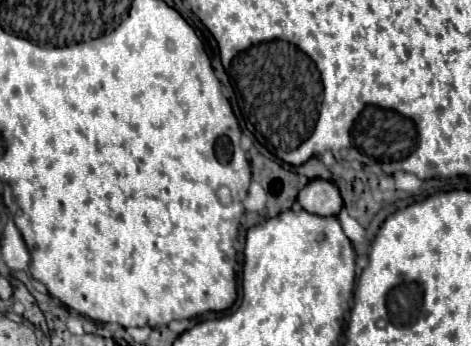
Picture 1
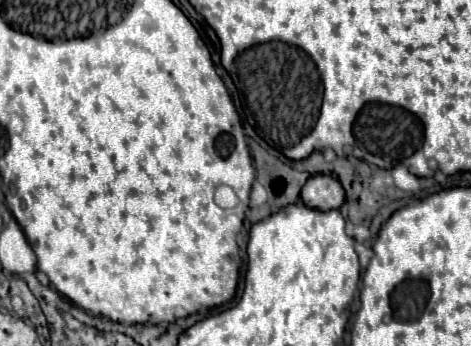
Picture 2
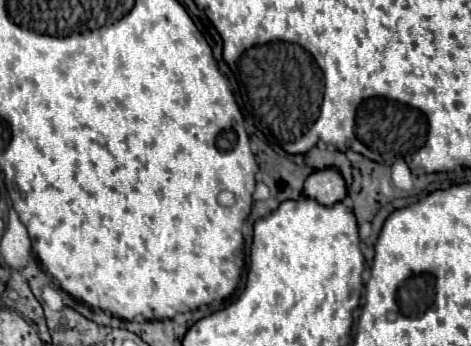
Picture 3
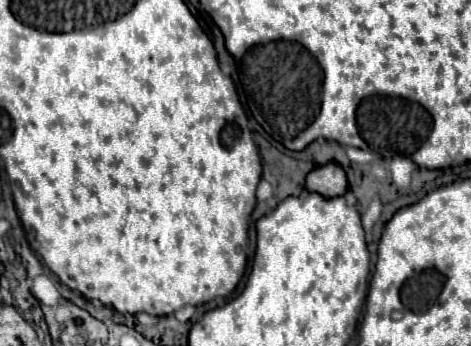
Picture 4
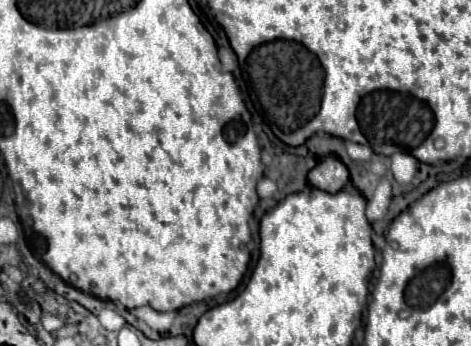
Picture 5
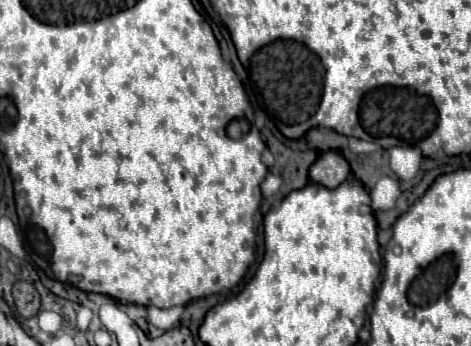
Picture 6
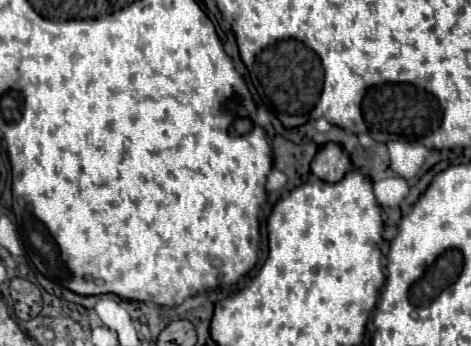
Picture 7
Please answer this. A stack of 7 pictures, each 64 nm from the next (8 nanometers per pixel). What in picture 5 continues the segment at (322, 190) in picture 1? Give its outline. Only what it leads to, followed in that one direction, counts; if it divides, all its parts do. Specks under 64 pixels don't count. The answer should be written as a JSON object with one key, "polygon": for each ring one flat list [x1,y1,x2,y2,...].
{"polygon":[[328,156,308,172,308,182,312,188,336,194,348,184,348,170,338,158]]}

